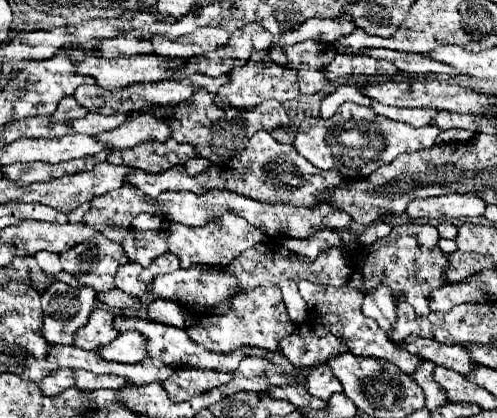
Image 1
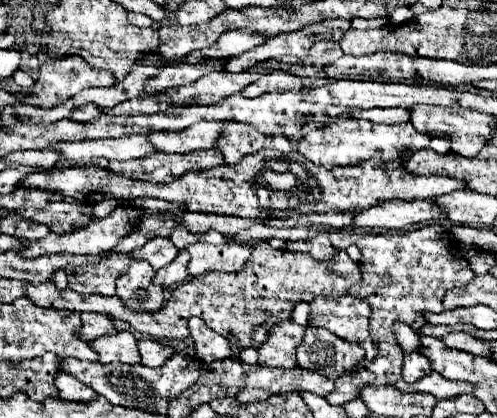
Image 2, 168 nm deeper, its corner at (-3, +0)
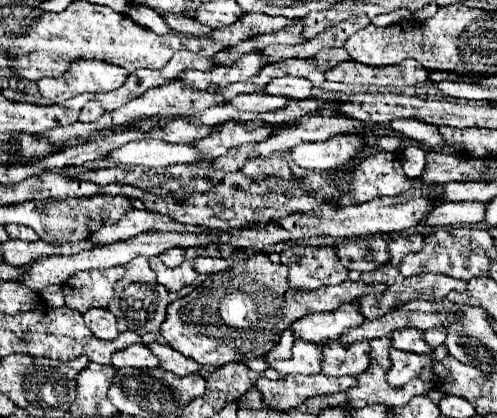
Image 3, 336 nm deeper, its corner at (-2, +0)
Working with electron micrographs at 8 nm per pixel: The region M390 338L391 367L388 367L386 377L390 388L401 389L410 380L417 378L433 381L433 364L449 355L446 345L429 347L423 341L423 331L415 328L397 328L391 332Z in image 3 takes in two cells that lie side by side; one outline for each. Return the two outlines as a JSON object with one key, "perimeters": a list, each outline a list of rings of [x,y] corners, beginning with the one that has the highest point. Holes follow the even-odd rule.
{"perimeters":[[[[397,328],[390,335],[392,348],[417,354],[427,354],[431,351],[427,342],[423,341],[423,331],[415,328]]],[[[446,345],[432,348],[427,354],[406,352],[391,347],[389,358],[391,367],[388,367],[387,382],[390,388],[401,389],[410,380],[420,378],[422,381],[433,381],[433,364],[435,361],[446,359],[449,355]]]]}

